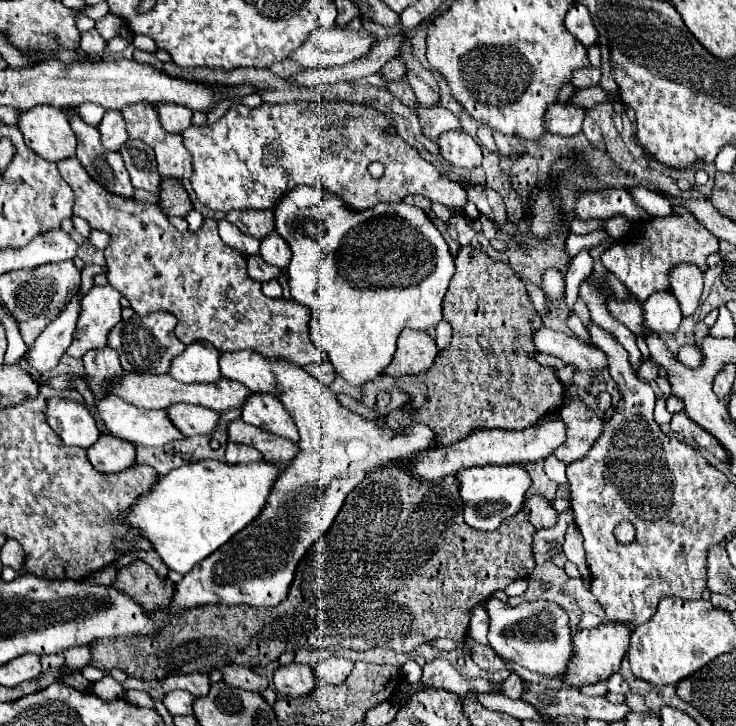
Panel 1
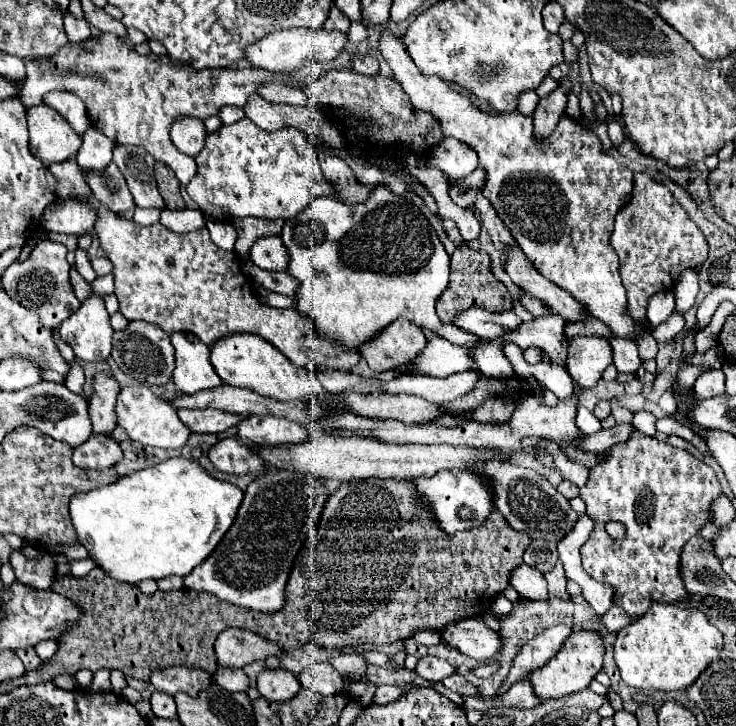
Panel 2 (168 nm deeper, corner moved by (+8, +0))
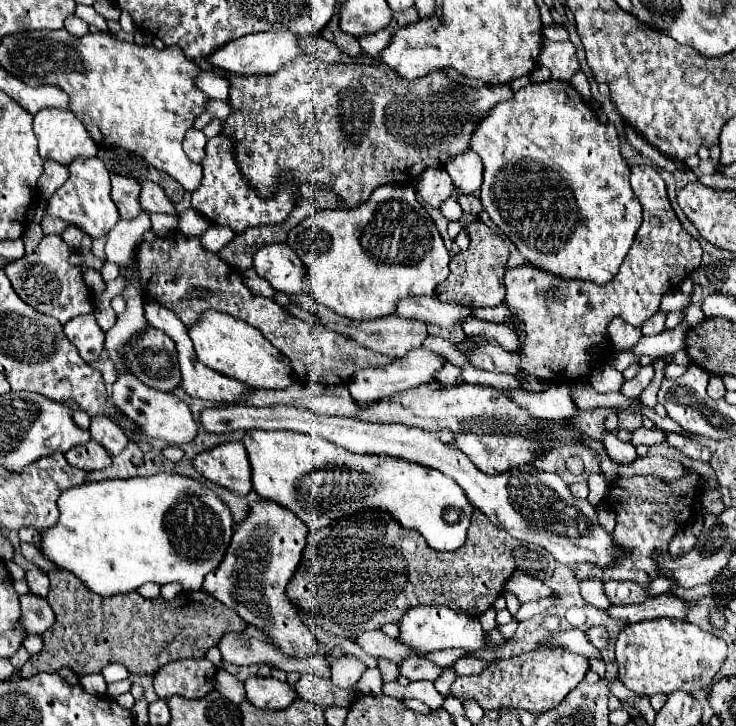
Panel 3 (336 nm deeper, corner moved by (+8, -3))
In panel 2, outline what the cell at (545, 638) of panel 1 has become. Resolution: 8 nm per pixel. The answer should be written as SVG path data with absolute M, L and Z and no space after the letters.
M468 618L440 630L442 642L474 660L488 660L500 652L500 634L486 628L482 618Z

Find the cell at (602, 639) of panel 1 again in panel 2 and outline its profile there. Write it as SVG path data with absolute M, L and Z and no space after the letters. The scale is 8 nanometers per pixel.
M576 630L564 640L560 650L550 660L542 668L530 672L526 680L530 680L534 694L538 698L564 698L572 692L588 688L594 676L602 670L602 660L604 660L604 646L600 634L594 630Z

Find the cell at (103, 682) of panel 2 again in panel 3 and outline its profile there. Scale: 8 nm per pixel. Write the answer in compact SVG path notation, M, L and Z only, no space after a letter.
M114 663L114 665L106 665L104 669L102 669L102 675L104 675L104 679L106 679L106 683L114 683L114 681L120 681L120 679L128 679L128 671L126 671L126 667L122 667L120 663Z

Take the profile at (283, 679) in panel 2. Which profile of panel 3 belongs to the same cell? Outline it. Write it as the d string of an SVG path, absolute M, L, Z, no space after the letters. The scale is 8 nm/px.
M250 677L244 681L248 701L258 709L286 709L296 697L296 689L274 677Z

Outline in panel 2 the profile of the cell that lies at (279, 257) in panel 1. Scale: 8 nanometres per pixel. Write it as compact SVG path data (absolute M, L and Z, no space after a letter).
M266 236L262 240L258 240L252 250L250 250L250 260L262 268L262 270L270 270L270 272L286 272L290 256L286 252L286 246L282 244L280 236Z

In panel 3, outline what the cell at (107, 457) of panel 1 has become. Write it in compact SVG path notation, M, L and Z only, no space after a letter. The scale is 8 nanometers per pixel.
M88 441L84 445L72 447L66 455L66 461L78 469L84 471L96 471L96 469L106 469L112 463L110 453L96 441Z

